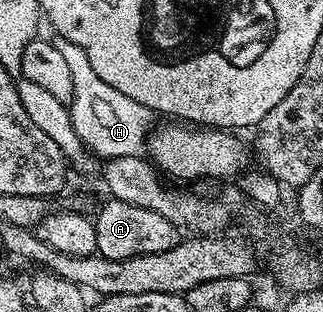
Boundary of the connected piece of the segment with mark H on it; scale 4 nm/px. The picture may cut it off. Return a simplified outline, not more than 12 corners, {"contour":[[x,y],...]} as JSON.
{"contour":[[81,46],[69,62],[75,132],[100,159],[143,154],[153,112],[102,81]]}

